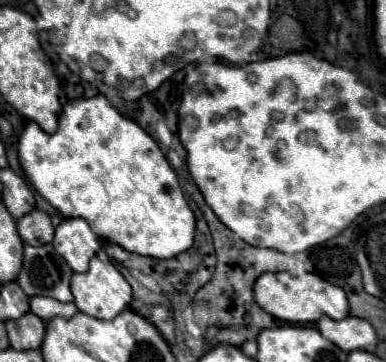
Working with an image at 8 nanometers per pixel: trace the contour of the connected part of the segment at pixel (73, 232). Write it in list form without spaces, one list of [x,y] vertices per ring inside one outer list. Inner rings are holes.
[[[66,218],[56,226],[52,246],[74,272],[86,272],[90,258],[98,252],[98,236],[82,218]]]

